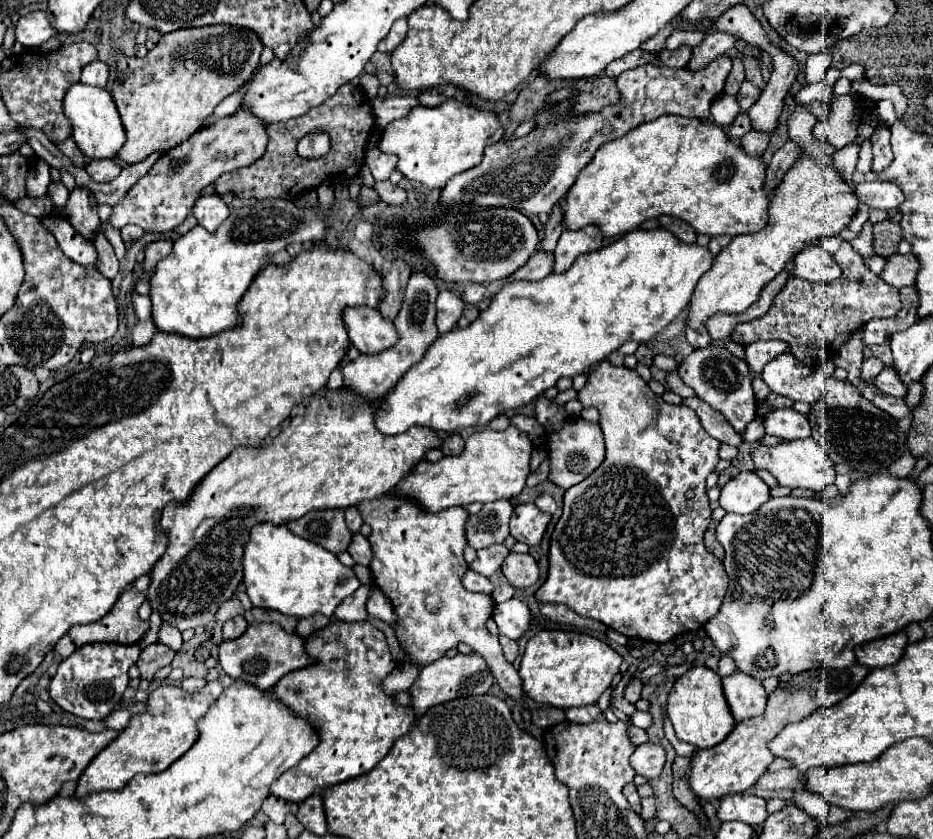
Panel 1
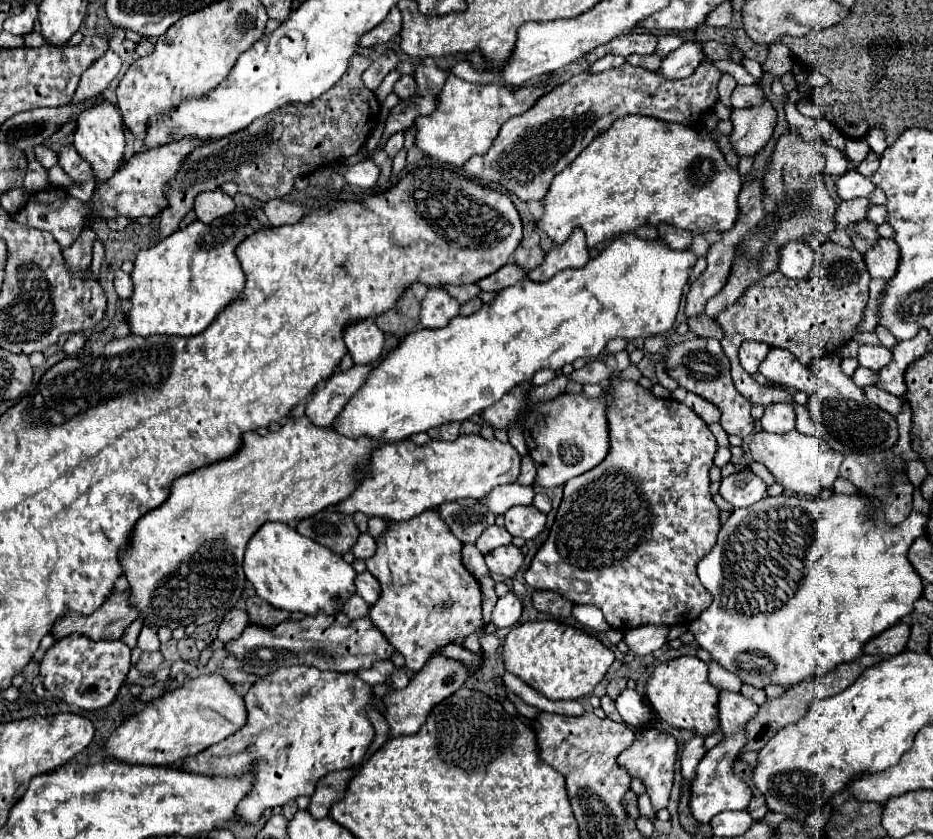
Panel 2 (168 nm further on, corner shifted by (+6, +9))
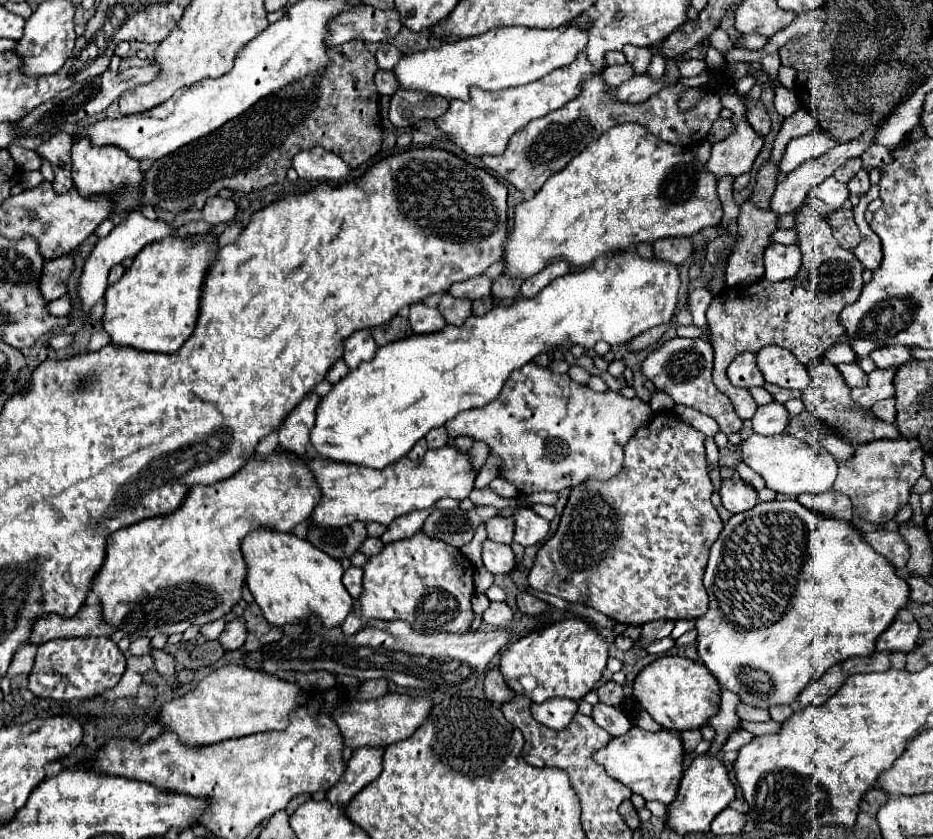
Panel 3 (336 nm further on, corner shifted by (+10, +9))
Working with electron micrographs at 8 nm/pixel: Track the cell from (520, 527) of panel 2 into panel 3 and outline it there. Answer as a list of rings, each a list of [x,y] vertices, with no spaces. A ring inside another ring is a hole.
[[[517,509],[513,513],[513,523],[515,523],[515,537],[513,537],[513,541],[521,543],[523,547],[535,545],[537,541],[545,539],[545,535],[549,531],[549,521],[541,519],[531,509]]]

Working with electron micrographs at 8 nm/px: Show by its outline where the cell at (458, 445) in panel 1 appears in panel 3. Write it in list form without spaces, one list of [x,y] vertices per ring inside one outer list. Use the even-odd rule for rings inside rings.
[[[437,427],[437,429],[429,431],[429,435],[425,435],[425,441],[427,441],[429,449],[439,449],[449,443],[449,435],[447,435],[445,427]]]

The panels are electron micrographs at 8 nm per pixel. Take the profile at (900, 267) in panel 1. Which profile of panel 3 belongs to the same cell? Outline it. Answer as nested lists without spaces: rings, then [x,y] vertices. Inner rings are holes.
[[[871,185],[869,191],[865,195],[861,195],[859,205],[853,209],[855,221],[857,221],[859,231],[861,231],[861,243],[853,249],[853,253],[871,271],[875,271],[881,265],[881,259],[883,259],[883,255],[881,255],[881,239],[877,239],[877,235],[871,231],[869,223],[863,217],[863,211],[867,209],[869,201],[877,198],[879,198],[879,187],[877,185]]]

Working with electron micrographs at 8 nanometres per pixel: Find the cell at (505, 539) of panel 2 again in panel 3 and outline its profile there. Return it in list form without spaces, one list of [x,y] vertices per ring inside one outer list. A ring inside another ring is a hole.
[[[493,517],[485,523],[487,539],[511,545],[513,541],[513,519],[511,517]]]

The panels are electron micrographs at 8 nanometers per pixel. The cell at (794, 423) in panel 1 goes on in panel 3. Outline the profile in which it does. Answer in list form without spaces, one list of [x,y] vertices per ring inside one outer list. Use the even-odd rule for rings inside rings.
[[[773,401],[769,405],[757,407],[757,411],[755,411],[751,421],[753,421],[755,433],[777,435],[777,433],[785,433],[787,425],[789,425],[789,413],[787,413],[785,405]]]

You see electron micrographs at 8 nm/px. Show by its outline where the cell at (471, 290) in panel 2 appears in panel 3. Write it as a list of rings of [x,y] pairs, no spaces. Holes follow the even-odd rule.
[[[445,293],[445,295],[441,297],[439,311],[441,311],[443,317],[447,319],[447,323],[451,323],[451,325],[461,325],[461,323],[471,315],[471,301],[469,301],[469,299],[457,299],[457,297]]]

